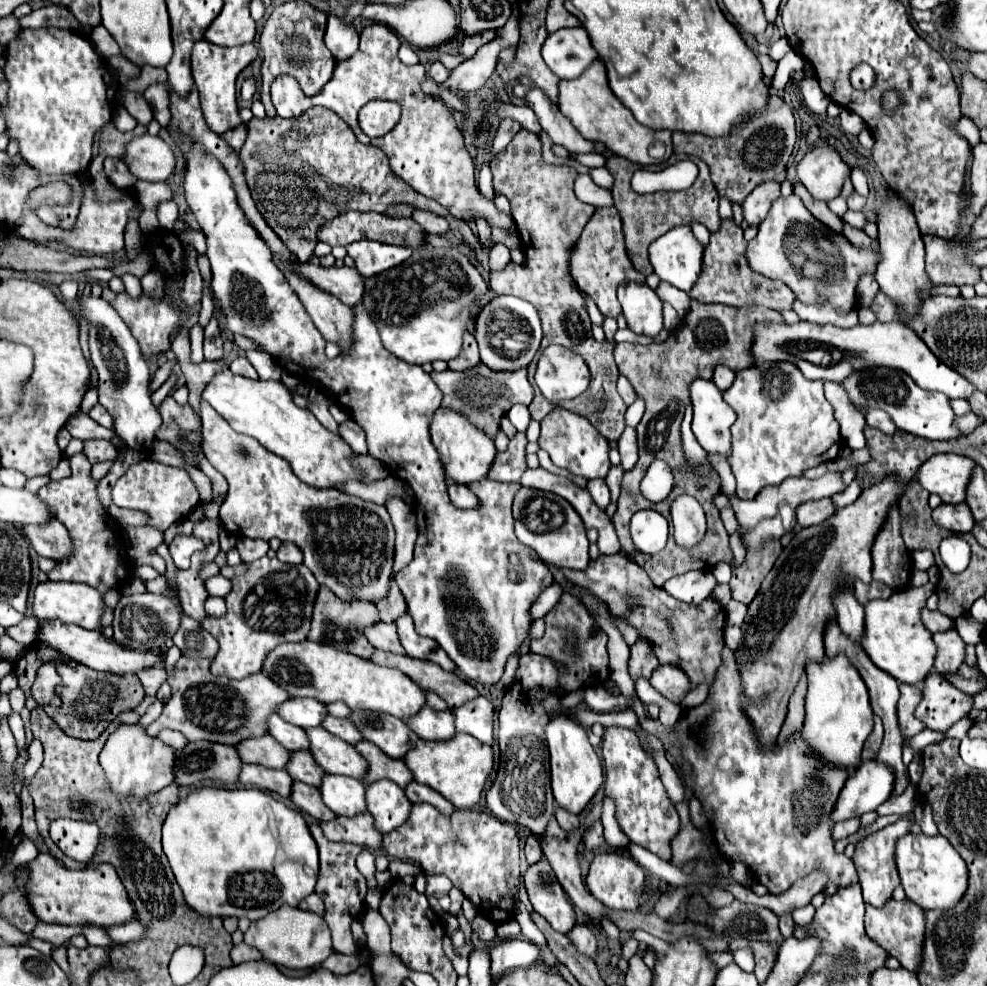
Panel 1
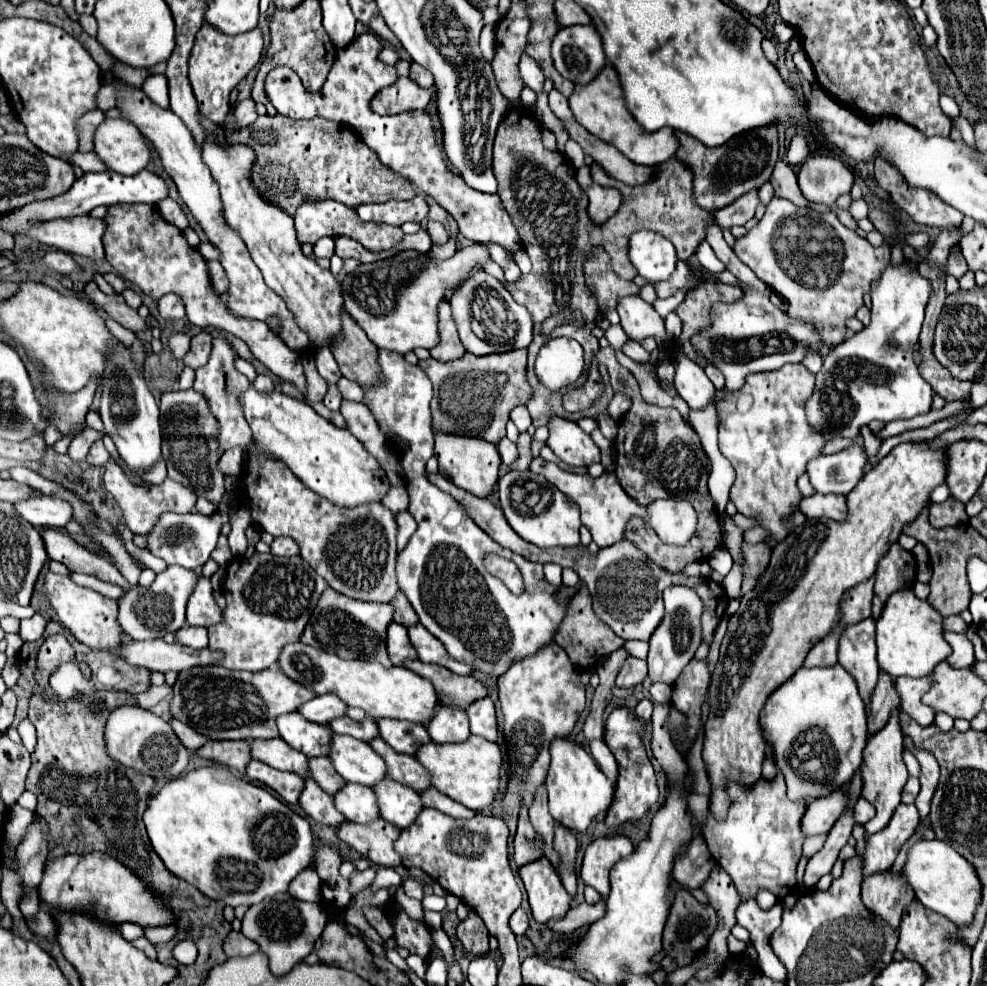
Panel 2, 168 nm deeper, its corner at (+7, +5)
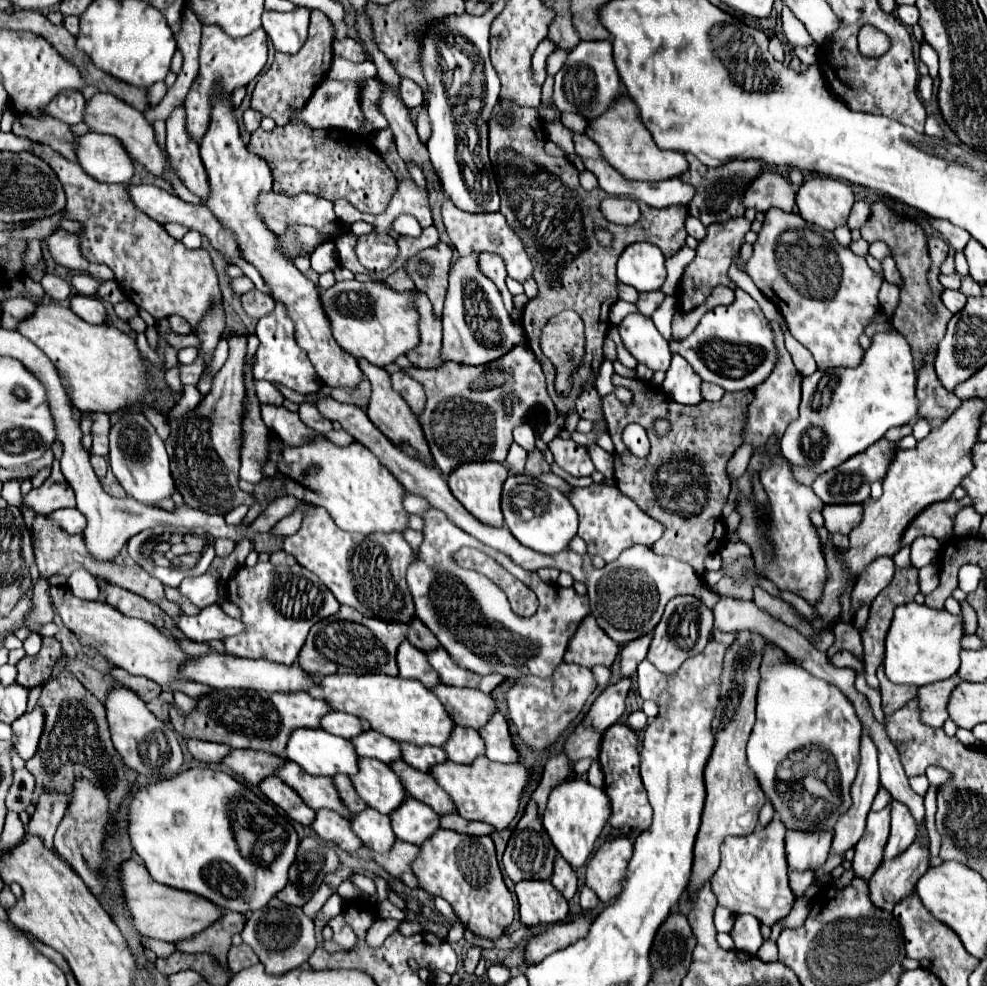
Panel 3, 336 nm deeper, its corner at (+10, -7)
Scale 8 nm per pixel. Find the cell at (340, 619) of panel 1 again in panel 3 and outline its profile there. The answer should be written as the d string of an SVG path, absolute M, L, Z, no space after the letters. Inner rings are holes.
M341 605L341 609L313 625L309 637L299 653L299 665L317 675L329 673L385 673L397 675L397 647L407 639L407 625L381 621L377 617L365 617L353 607Z

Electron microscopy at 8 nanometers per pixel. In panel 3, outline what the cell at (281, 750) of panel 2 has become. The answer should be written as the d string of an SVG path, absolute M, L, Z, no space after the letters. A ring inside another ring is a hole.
M287 761L277 775L289 787L293 787L311 809L333 809L335 813L341 813L341 817L353 819L355 813L349 813L349 809L341 805L341 797L337 797L337 787L333 785L331 777L309 775L293 761Z

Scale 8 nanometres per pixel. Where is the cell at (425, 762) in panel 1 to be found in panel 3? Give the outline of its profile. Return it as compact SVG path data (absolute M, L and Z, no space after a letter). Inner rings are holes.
M477 757L471 765L459 765L453 761L445 761L441 765L435 765L431 769L437 783L451 795L457 813L465 819L485 821L493 825L497 831L503 831L509 827L513 817L517 815L521 795L529 783L529 769L521 763L515 765L503 765L489 761L487 757Z

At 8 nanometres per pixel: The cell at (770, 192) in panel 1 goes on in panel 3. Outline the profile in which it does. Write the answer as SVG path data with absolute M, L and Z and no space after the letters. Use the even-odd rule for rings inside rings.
M735 217L723 223L713 223L707 227L707 235L705 241L699 241L697 245L697 255L691 261L691 265L685 269L683 279L679 283L679 289L675 291L677 297L677 309L683 313L693 311L697 305L701 305L713 287L717 285L727 285L731 289L735 289L737 285L729 279L729 267L733 263L733 257L739 253L741 245L745 243L745 233L751 229L751 223L745 217Z

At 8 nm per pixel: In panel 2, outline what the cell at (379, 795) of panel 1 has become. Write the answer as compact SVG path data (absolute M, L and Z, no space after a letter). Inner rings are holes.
M394 779L380 781L374 793L380 807L380 817L400 829L412 825L416 815L422 811L420 795Z

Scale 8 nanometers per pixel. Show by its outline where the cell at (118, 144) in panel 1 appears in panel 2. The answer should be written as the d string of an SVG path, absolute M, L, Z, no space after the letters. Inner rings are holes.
M100 109L86 113L80 121L78 121L78 137L80 137L80 151L92 151L92 137L94 137L94 129L104 121L104 113Z

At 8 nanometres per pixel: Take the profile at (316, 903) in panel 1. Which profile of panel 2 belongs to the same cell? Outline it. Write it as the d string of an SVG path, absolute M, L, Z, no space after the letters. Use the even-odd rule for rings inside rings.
M308 867L306 871L302 871L290 885L288 893L292 897L296 897L298 901L312 901L312 903L318 903L322 897L320 897L320 879L316 875L316 869L314 867Z

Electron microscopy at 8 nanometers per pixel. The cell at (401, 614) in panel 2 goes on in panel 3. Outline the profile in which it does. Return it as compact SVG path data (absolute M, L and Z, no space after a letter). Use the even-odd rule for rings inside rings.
M413 619L409 623L409 635L407 641L411 645L415 645L421 651L429 651L429 649L437 649L441 647L441 643L437 641L437 637L433 637L433 633L425 627L425 623L421 619Z

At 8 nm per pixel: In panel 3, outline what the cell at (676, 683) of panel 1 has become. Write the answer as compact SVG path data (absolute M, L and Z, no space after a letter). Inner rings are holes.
M693 595L675 597L667 603L659 625L653 631L653 643L649 647L647 659L653 661L653 665L661 673L675 673L685 659L697 655L697 653L701 653L701 649L705 649L711 629L713 629L713 611L707 605L703 605L701 599L697 599Z

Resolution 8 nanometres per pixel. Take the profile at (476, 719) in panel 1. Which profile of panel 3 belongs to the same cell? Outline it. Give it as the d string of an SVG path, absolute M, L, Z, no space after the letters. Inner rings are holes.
M495 713L493 719L483 727L479 729L483 741L485 741L485 747L487 747L487 757L491 761L497 761L497 763L519 763L519 751L517 747L513 745L513 739L511 739L511 733L509 733L509 725L507 725L507 719L503 717L503 713Z

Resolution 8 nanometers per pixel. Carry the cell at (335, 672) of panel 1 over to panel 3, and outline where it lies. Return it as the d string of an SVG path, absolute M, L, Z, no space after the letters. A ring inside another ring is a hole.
M327 675L317 681L323 699L335 709L369 721L371 729L413 745L443 747L449 741L455 721L449 717L441 701L431 689L417 679L401 679L389 675Z

